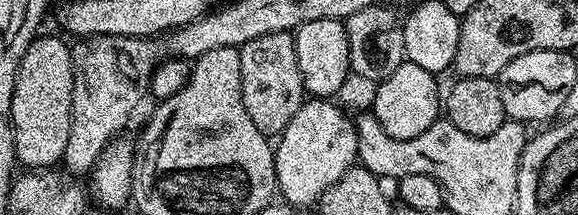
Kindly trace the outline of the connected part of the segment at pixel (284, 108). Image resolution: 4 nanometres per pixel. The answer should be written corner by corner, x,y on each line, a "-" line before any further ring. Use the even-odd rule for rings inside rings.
293,33
259,35
251,43
240,46
242,68
243,107
251,115
251,123
266,135
279,135
295,119
295,111
305,104
307,94
299,71
299,59
295,51

